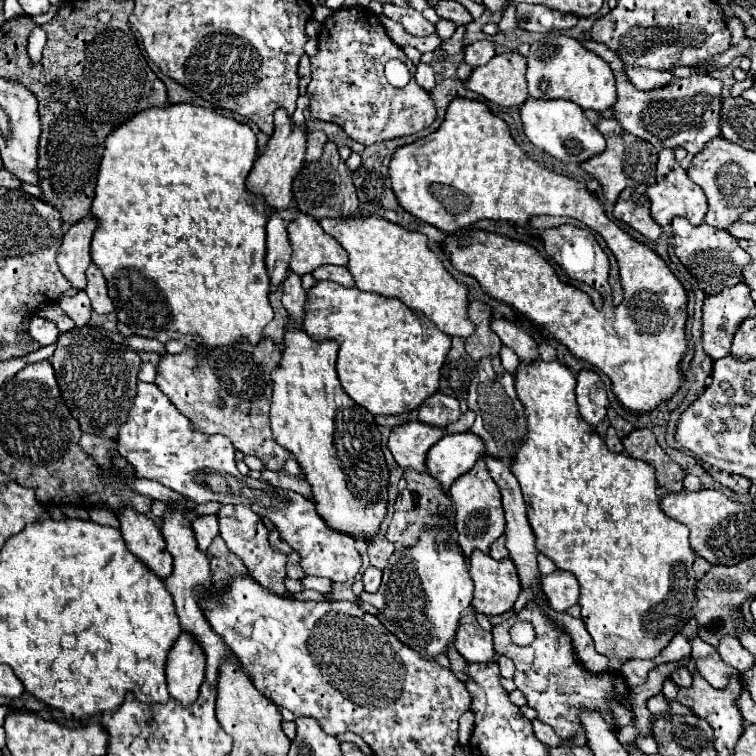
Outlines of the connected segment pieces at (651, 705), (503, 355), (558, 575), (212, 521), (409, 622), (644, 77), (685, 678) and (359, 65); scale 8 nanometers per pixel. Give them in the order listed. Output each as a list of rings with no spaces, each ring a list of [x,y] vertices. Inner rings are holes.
[[[660,693],[660,695],[652,697],[652,699],[648,699],[646,707],[648,707],[648,711],[650,711],[652,715],[662,715],[662,713],[666,713],[666,711],[668,711],[668,701],[666,701],[666,699],[664,699],[664,695]]]
[[[502,347],[500,349],[500,359],[502,359],[502,365],[514,375],[516,367],[520,365],[520,359],[516,359],[516,353],[510,347]]]
[[[554,571],[550,575],[540,577],[542,591],[548,599],[548,605],[554,611],[566,611],[578,601],[578,583],[574,575],[568,575],[566,571]]]
[[[204,515],[204,517],[198,517],[196,521],[192,521],[192,531],[194,531],[194,539],[198,543],[198,549],[206,551],[208,545],[212,543],[214,535],[218,533],[217,516]]]
[[[426,527],[420,531],[418,541],[412,547],[402,551],[394,551],[382,571],[382,585],[374,595],[366,593],[366,603],[378,609],[380,623],[396,635],[404,645],[412,647],[418,653],[428,653],[436,657],[438,653],[446,653],[448,645],[454,641],[456,627],[464,611],[470,607],[474,583],[468,575],[468,559],[460,551],[460,547],[448,547],[448,531],[434,531],[434,527]]]
[[[626,67],[628,79],[634,83],[636,89],[648,91],[656,87],[664,87],[664,83],[672,81],[674,75],[668,71],[654,71],[654,69],[644,69],[644,67]]]
[[[678,667],[676,671],[670,673],[670,679],[678,685],[678,687],[690,687],[692,685],[692,675],[686,667]]]
[[[362,7],[338,9],[326,17],[318,33],[318,53],[310,57],[310,65],[310,117],[340,125],[348,137],[364,147],[384,139],[420,133],[436,119],[436,107],[432,107],[430,93],[414,81],[416,65],[386,35],[378,17],[364,13]],[[388,59],[406,63],[410,71],[410,83],[406,87],[396,89],[386,81],[384,63]]]

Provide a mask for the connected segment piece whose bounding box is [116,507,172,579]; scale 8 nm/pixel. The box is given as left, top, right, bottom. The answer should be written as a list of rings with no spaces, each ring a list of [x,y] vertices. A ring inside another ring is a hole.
[[[122,507],[116,517],[120,521],[120,533],[126,547],[154,573],[166,579],[172,573],[172,557],[166,551],[166,541],[160,527],[132,507]]]

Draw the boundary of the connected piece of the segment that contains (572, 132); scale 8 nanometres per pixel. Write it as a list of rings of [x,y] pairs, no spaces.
[[[528,97],[520,107],[520,121],[524,135],[530,139],[532,145],[536,145],[538,149],[550,153],[552,157],[564,163],[582,163],[592,155],[596,155],[598,151],[602,151],[606,145],[598,129],[584,117],[584,111],[576,103],[564,99],[544,101],[544,99]]]

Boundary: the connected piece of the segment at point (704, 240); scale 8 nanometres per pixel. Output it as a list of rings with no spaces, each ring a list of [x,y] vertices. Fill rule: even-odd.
[[[676,217],[672,221],[672,237],[674,237],[676,257],[698,279],[700,289],[706,295],[714,295],[720,289],[742,281],[742,267],[750,263],[750,255],[740,249],[738,241],[728,231],[710,227],[706,223],[694,227],[694,225],[690,225],[690,221],[686,217]]]

